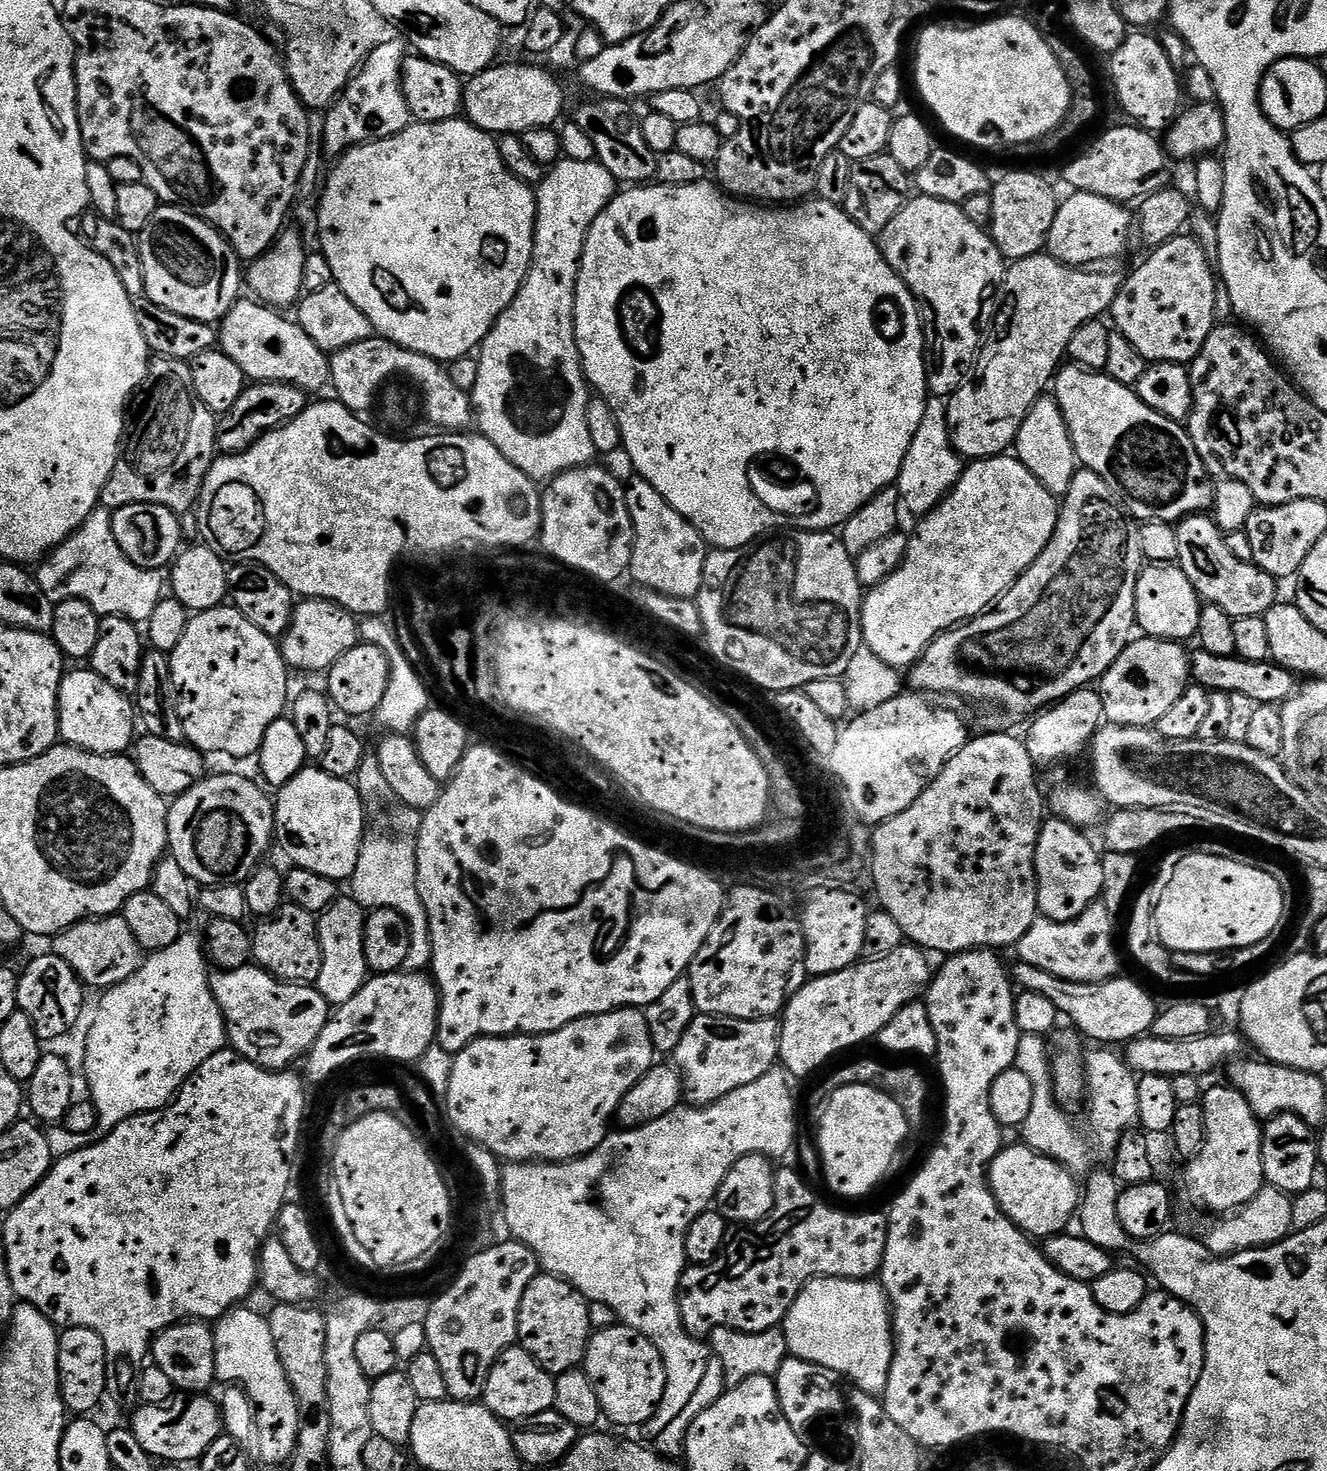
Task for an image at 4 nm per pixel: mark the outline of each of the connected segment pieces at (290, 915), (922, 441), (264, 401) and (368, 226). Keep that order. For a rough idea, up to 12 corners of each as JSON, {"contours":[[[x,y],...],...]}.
{"contours":[[[281,904],[251,933],[252,960],[290,984],[322,974],[318,920]],[[929,399],[902,462],[903,511],[923,518],[960,480],[945,401]],[[249,383],[217,419],[217,453],[233,456],[298,418],[309,393]],[[413,122],[319,193],[319,251],[385,340],[475,353],[536,194],[493,133]]]}

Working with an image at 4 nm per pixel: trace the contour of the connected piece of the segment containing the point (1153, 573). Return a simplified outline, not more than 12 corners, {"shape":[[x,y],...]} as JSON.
{"shape":[[1175,563],[1136,580],[1145,637],[1188,642],[1202,601]]}

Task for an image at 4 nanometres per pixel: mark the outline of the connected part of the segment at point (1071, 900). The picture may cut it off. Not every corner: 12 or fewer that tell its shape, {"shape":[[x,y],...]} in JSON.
{"shape":[[1045,819],[1039,915],[1066,922],[1103,893],[1102,858],[1077,825]]}

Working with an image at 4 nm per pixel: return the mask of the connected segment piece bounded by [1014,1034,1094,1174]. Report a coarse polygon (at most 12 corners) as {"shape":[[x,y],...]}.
{"shape":[[1021,1035],[1014,1065],[1034,1088],[1023,1143],[1073,1174],[1092,1144],[1052,1095],[1045,1037]]}

